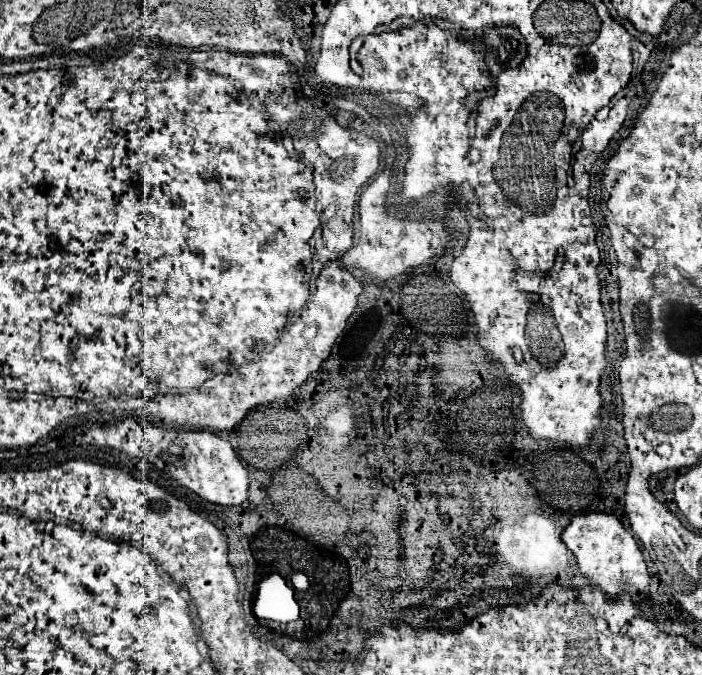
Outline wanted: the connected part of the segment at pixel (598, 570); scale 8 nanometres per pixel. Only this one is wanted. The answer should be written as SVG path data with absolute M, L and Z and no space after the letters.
M604 512L578 513L562 532L562 540L576 556L580 574L584 578L588 578L604 594L608 594L612 598L616 598L624 592L630 592L630 590L634 590L630 594L640 594L650 584L648 566L638 548L636 539L632 536L632 532L628 534L626 528L622 532L622 522L616 516L608 516Z

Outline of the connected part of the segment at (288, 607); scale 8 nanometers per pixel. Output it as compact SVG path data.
M268 574L258 584L254 614L260 620L272 620L278 624L300 620L300 606L294 598L294 590L280 574Z

